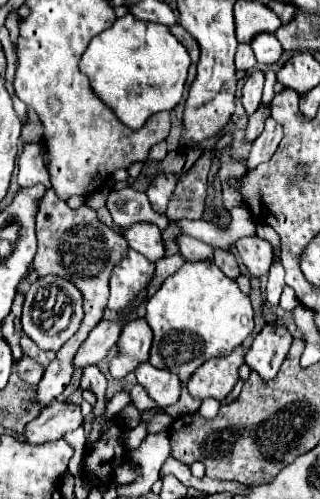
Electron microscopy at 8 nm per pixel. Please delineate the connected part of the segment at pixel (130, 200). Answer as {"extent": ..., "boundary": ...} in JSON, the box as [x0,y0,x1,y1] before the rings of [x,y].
{"extent":[107,187,170,231],"boundary":[[[125,187],[121,191],[113,189],[107,197],[107,209],[111,211],[115,227],[121,227],[121,229],[137,221],[151,221],[159,226],[161,231],[170,225],[166,215],[160,215],[151,209],[145,192],[137,193],[131,187]]]}

